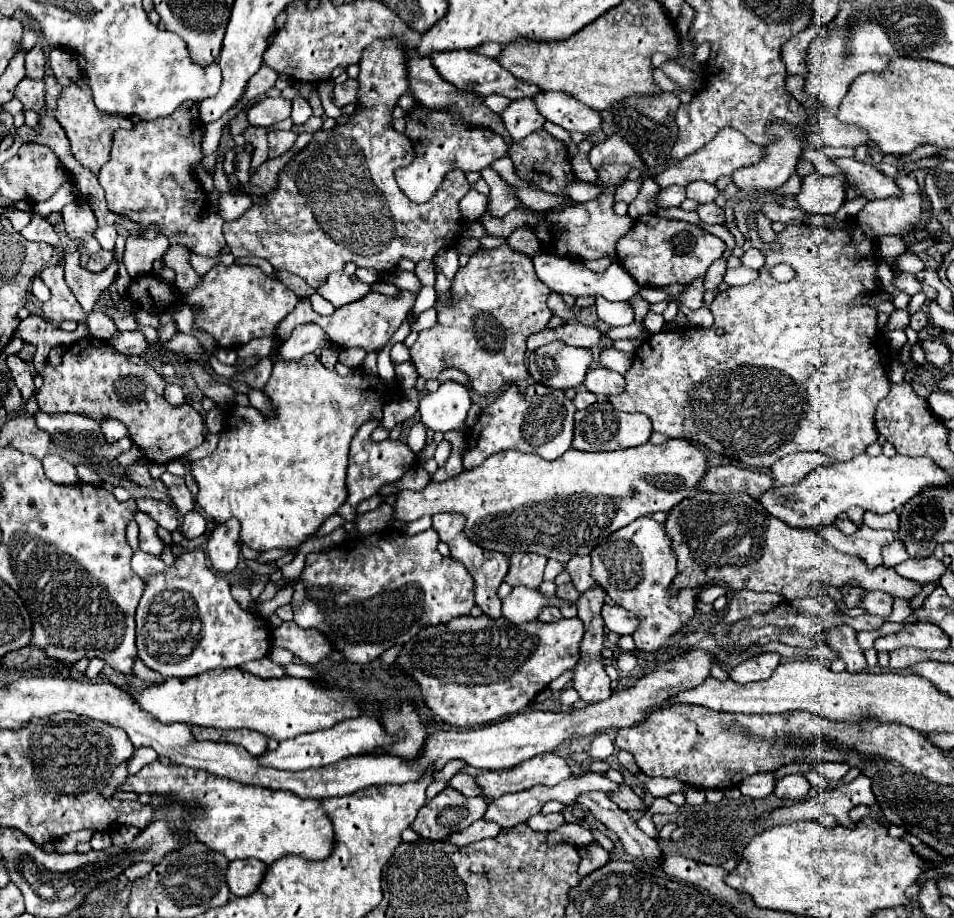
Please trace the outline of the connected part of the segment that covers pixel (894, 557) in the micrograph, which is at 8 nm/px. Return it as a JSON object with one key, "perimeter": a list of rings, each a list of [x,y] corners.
{"perimeter":[[[893,541],[883,549],[883,567],[895,567],[907,559],[907,551],[903,549],[901,541]]]}

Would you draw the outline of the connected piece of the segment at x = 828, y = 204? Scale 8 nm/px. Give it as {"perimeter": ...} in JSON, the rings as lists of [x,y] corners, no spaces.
{"perimeter":[[[809,173],[803,177],[797,203],[807,213],[827,213],[835,215],[845,203],[845,181],[841,175],[825,177],[819,173]]]}

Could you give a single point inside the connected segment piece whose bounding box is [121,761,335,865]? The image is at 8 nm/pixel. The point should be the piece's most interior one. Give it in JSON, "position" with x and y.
{"position":[241,821]}

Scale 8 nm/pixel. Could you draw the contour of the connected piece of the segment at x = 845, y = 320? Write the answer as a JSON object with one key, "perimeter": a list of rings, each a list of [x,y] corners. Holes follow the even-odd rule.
{"perimeter":[[[903,175],[897,179],[897,185],[901,187],[901,197],[897,199],[883,199],[883,201],[869,201],[853,219],[847,221],[843,229],[825,229],[825,227],[815,227],[815,225],[787,225],[783,233],[777,235],[777,243],[783,245],[779,253],[763,249],[765,253],[765,265],[759,271],[759,277],[745,285],[745,287],[729,287],[727,291],[721,291],[709,309],[713,311],[715,323],[711,329],[701,329],[701,327],[681,327],[681,329],[669,329],[669,331],[659,331],[647,337],[641,347],[635,353],[631,369],[625,373],[625,391],[621,395],[611,397],[609,401],[613,403],[615,409],[619,411],[639,411],[645,413],[653,429],[667,435],[667,437],[681,437],[689,439],[695,443],[705,445],[709,451],[725,455],[729,459],[735,459],[743,463],[745,467],[751,469],[769,469],[777,459],[795,453],[795,451],[819,451],[829,457],[835,457],[837,461],[849,461],[855,455],[865,453],[865,449],[877,441],[877,429],[875,429],[875,407],[877,403],[889,393],[891,383],[887,379],[887,367],[889,367],[889,345],[883,333],[877,329],[877,311],[873,307],[857,305],[855,299],[859,295],[867,295],[879,289],[877,279],[877,239],[881,235],[909,235],[915,231],[921,219],[921,191],[915,179]],[[777,263],[787,263],[795,269],[795,277],[789,283],[779,283],[771,275],[771,267]],[[715,327],[723,327],[725,333],[719,337],[715,333]]]}

